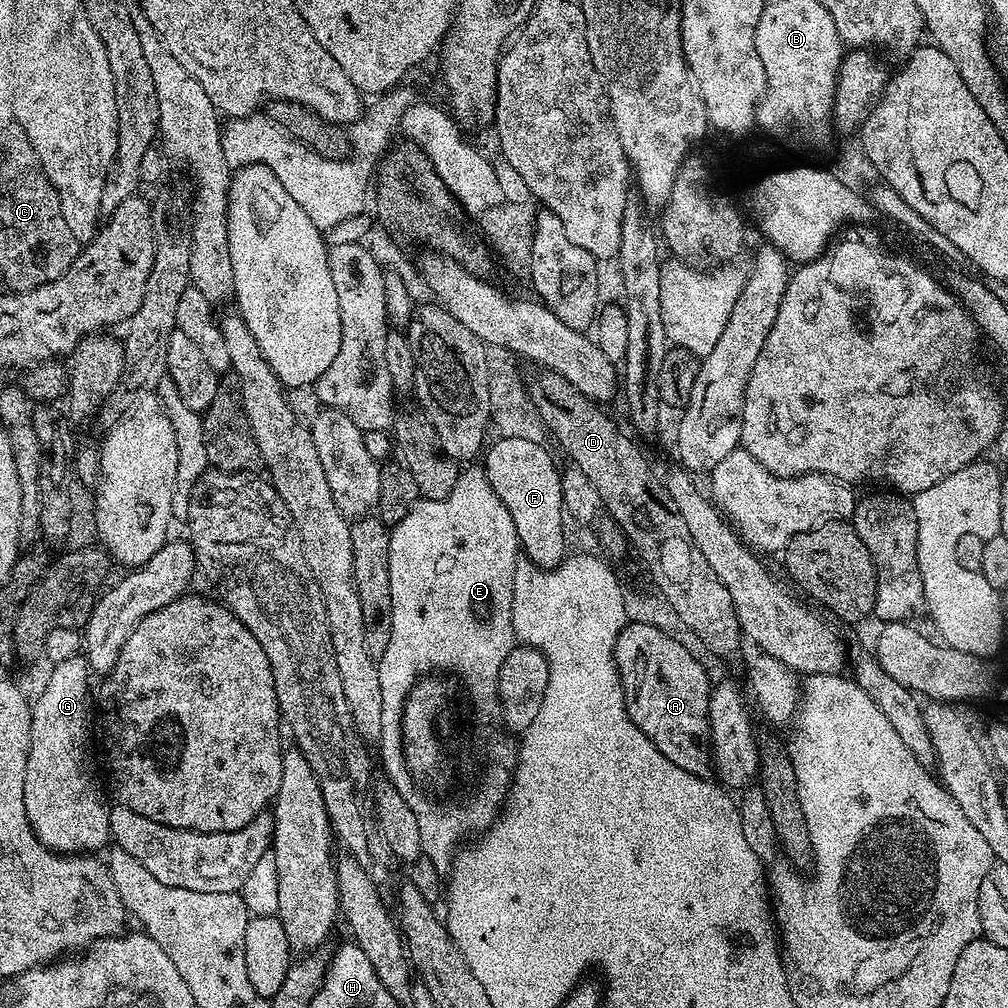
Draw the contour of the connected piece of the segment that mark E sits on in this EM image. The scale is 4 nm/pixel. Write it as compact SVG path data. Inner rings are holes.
M472 466L469 470L461 471L454 490L441 500L425 500L420 498L409 509L408 513L397 524L391 525L388 537L390 538L390 598L392 599L392 625L390 626L390 642L386 642L386 650L378 658L378 682L382 686L382 730L378 737L378 743L394 754L400 749L402 740L402 724L404 712L404 700L416 685L418 678L423 678L433 670L440 674L457 672L464 679L464 688L467 695L473 692L492 692L492 687L500 687L499 674L502 670L502 662L510 654L512 648L517 647L518 641L514 630L514 574L516 565L522 556L518 530L514 530L514 518L510 518L510 510L502 504L502 498L494 490L494 486L488 481L483 467Z

